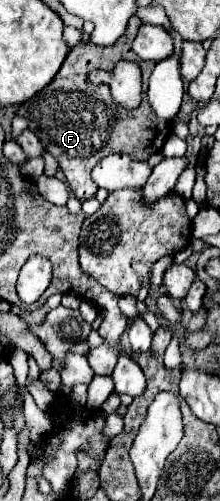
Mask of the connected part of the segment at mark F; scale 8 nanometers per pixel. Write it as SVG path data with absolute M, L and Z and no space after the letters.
M137 16L129 18L129 38L121 36L115 46L103 48L91 42L87 44L81 42L75 48L71 48L57 76L39 94L35 94L31 100L19 106L17 114L29 120L29 128L43 142L47 152L51 152L57 158L71 192L79 200L87 200L95 196L97 184L91 180L91 170L101 158L113 152L125 152L135 160L149 160L151 154L163 150L165 140L171 136L171 122L159 120L145 96L139 108L123 110L121 116L109 116L105 120L105 116L99 116L99 100L108 108L112 107L113 98L110 88L106 84L93 86L91 82L87 82L87 74L91 70L101 68L101 70L111 71L117 60L137 58L131 50L131 42L137 34L139 24L141 20Z

